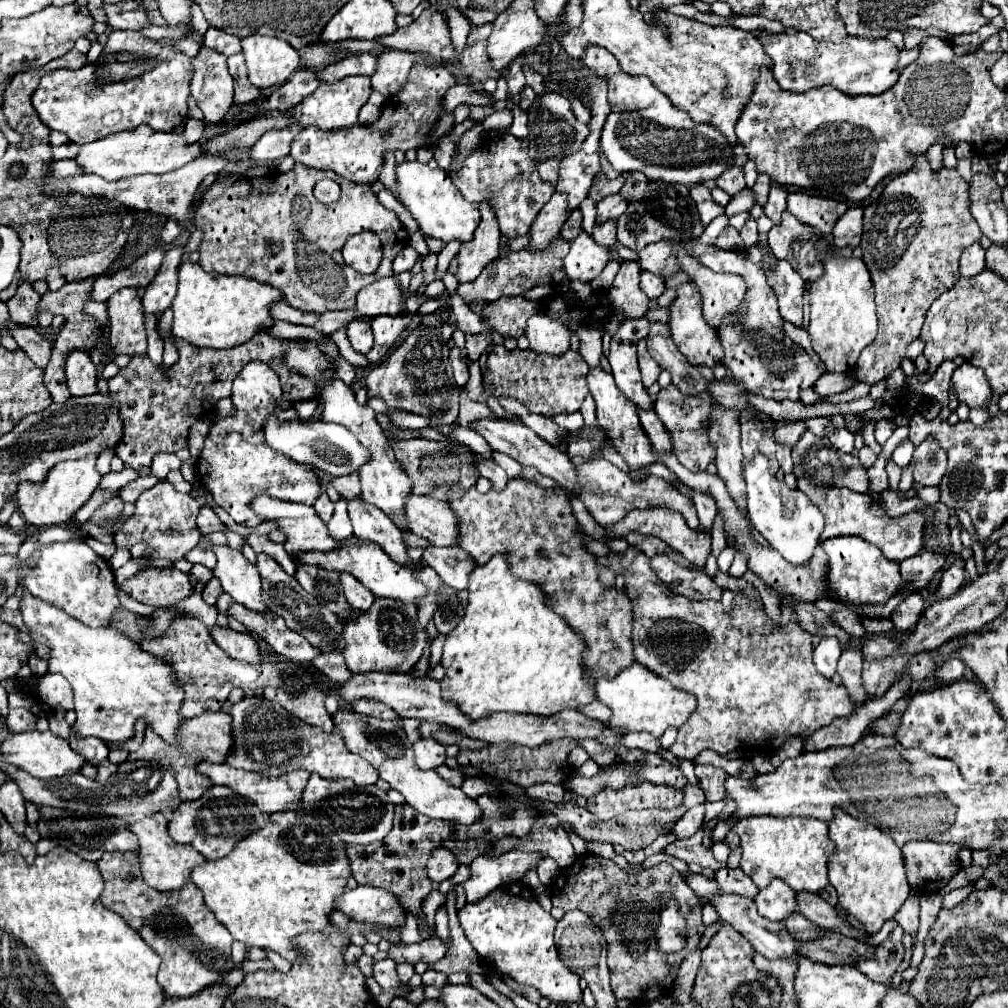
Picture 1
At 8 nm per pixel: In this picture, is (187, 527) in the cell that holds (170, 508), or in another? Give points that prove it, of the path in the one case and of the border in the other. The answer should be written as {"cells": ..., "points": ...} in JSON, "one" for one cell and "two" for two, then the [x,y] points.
{"cells":"one","points":[[178,516]]}

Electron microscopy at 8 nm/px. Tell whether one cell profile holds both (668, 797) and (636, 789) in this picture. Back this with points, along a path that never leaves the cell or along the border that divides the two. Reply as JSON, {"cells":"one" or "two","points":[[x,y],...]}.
{"cells":"one","points":[[655,792]]}

